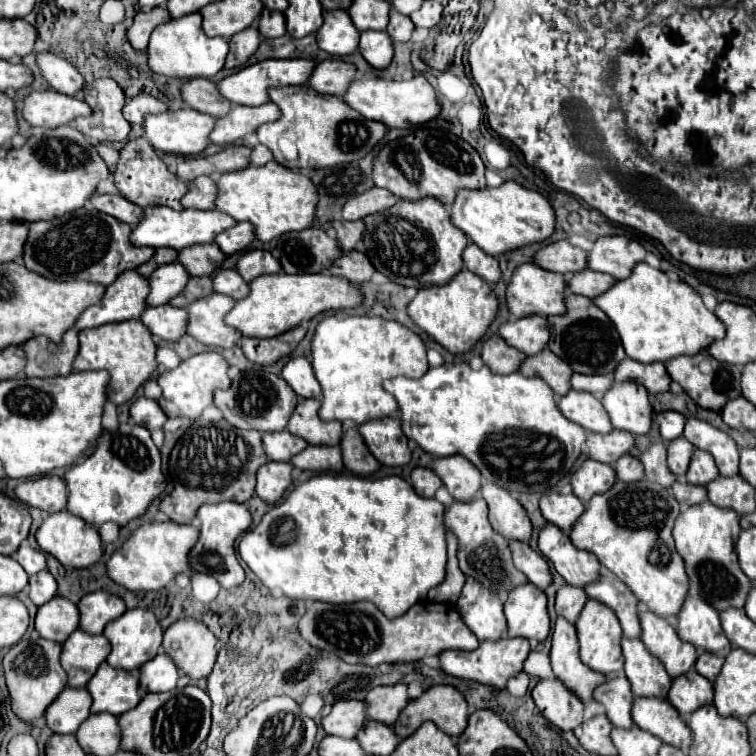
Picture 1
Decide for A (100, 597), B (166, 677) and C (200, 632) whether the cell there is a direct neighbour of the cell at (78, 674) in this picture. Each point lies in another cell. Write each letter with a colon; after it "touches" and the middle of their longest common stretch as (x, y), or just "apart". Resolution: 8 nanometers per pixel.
A: touches (89, 633)
B: apart
C: apart

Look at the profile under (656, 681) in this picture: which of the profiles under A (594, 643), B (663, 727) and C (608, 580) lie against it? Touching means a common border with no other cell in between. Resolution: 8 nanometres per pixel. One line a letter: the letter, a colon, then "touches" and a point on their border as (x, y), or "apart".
A: touches (622, 654)
B: touches (649, 696)
C: touches (631, 637)

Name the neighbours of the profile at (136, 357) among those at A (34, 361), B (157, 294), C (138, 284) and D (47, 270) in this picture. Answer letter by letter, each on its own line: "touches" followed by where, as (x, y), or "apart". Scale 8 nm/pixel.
A: touches (77, 351)
B: apart
C: touches (108, 323)
D: apart

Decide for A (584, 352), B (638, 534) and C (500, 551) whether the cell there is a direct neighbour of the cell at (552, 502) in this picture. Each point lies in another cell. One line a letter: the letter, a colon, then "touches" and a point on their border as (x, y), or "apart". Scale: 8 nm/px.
A: apart
B: touches (577, 518)
C: apart

